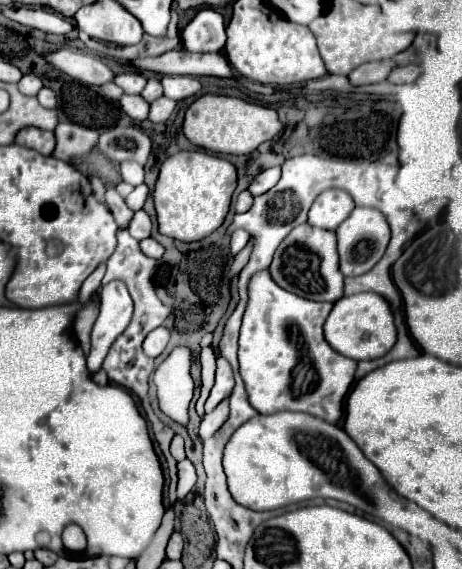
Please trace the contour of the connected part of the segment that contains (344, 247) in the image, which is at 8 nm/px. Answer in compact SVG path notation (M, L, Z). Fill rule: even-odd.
M356 207L350 217L336 229L338 235L338 253L340 253L340 271L344 275L362 275L370 271L380 257L384 255L390 243L390 225L386 217L374 207Z

